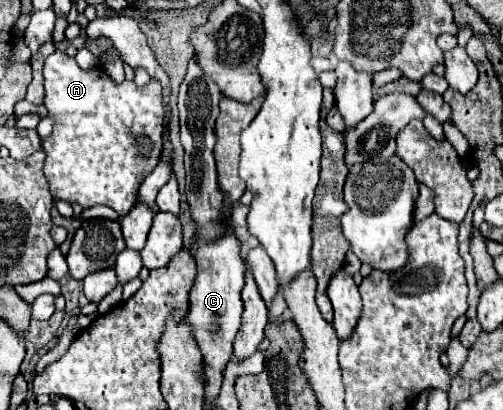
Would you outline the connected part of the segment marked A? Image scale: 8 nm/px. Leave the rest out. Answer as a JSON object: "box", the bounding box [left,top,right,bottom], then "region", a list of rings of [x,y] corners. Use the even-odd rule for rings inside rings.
{"box":[43,50,163,216],"region":[[[55,50],[45,60],[45,108],[53,120],[53,134],[43,142],[45,152],[45,176],[55,200],[79,202],[83,208],[97,204],[113,208],[119,216],[125,216],[137,202],[137,192],[143,178],[157,166],[163,150],[163,88],[155,78],[147,86],[137,86],[131,80],[115,84],[105,68],[83,70],[75,58],[63,50]]]}

